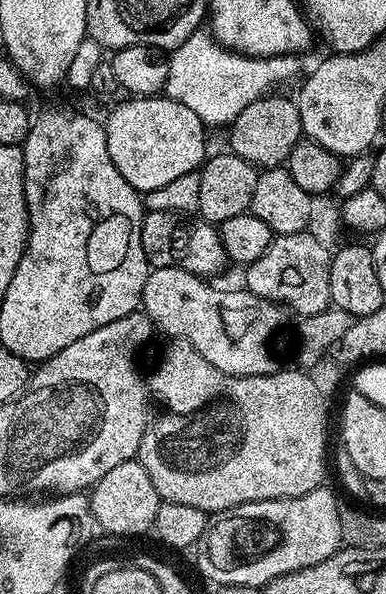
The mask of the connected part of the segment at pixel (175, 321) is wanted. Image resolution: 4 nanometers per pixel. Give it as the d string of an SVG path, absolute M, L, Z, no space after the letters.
M180 267L151 268L147 273L145 290L141 301L142 311L147 313L152 325L163 330L169 338L189 343L215 369L230 376L266 376L276 371L277 364L269 350L271 336L283 322L284 309L271 300L261 299L245 288L223 291L209 284L206 279L190 274Z

